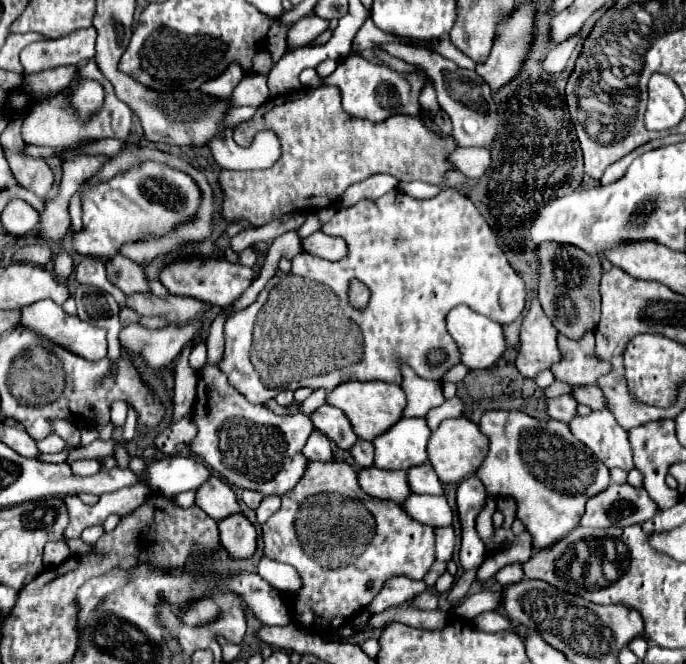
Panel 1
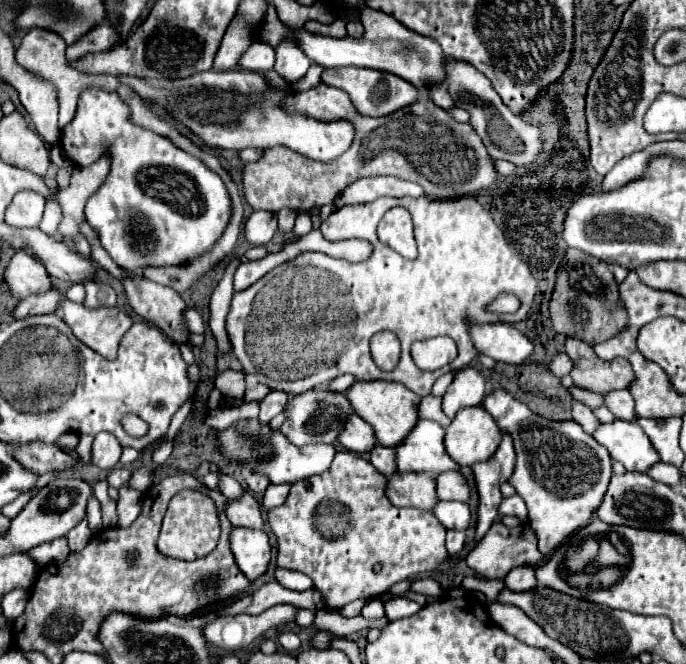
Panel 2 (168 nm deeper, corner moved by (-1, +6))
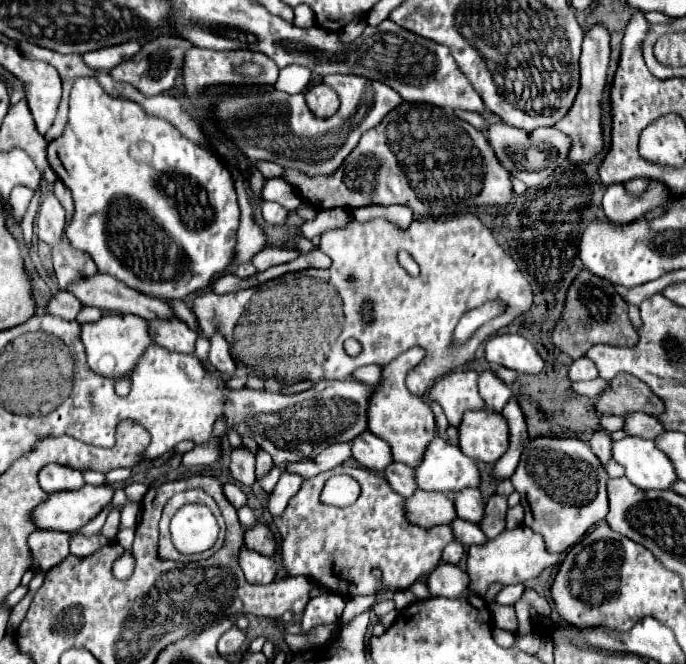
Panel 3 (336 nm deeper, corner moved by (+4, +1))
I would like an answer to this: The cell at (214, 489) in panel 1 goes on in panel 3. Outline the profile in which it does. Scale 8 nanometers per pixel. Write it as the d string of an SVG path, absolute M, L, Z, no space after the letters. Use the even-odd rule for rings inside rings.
M259 521L251 527L245 527L243 539L245 539L245 547L251 547L251 549L259 551L261 555L271 557L275 551L275 537L273 537L271 529Z

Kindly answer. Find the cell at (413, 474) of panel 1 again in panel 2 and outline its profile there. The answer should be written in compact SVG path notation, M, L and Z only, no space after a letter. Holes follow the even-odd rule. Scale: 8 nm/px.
M444 472L436 476L438 484L438 498L440 500L458 500L468 504L470 500L470 486L460 472Z

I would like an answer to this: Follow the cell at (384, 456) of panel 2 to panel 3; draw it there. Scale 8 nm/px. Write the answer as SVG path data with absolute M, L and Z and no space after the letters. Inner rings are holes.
M389 463L387 469L383 471L387 483L391 485L393 491L397 491L401 497L409 497L413 495L415 487L415 475L413 475L413 467L407 467L405 463Z

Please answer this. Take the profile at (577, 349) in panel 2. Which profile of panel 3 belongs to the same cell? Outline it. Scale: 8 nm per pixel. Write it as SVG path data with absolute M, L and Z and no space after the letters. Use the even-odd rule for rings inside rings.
M619 373L615 379L607 381L607 389L603 389L597 397L597 411L607 415L625 415L627 411L643 411L649 415L659 415L663 411L661 399L655 397L651 389L635 379L629 373Z

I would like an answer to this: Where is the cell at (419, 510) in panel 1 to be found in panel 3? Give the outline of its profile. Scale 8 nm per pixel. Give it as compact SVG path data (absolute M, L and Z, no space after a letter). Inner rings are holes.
M453 519L451 521L451 525L449 525L451 529L453 529L453 539L455 541L459 541L459 543L463 543L463 545L479 545L479 543L485 543L485 535L483 535L483 531L479 529L479 525L475 525L475 523L471 523L471 521L465 521L465 519Z

